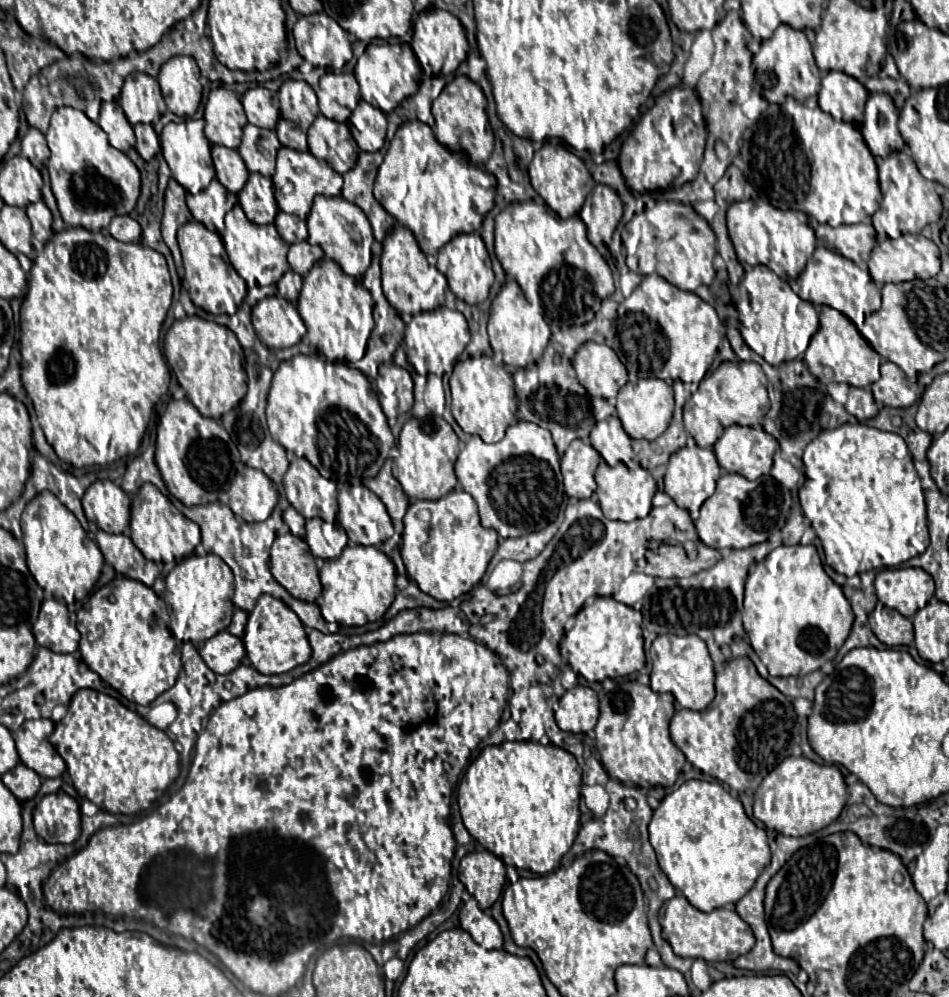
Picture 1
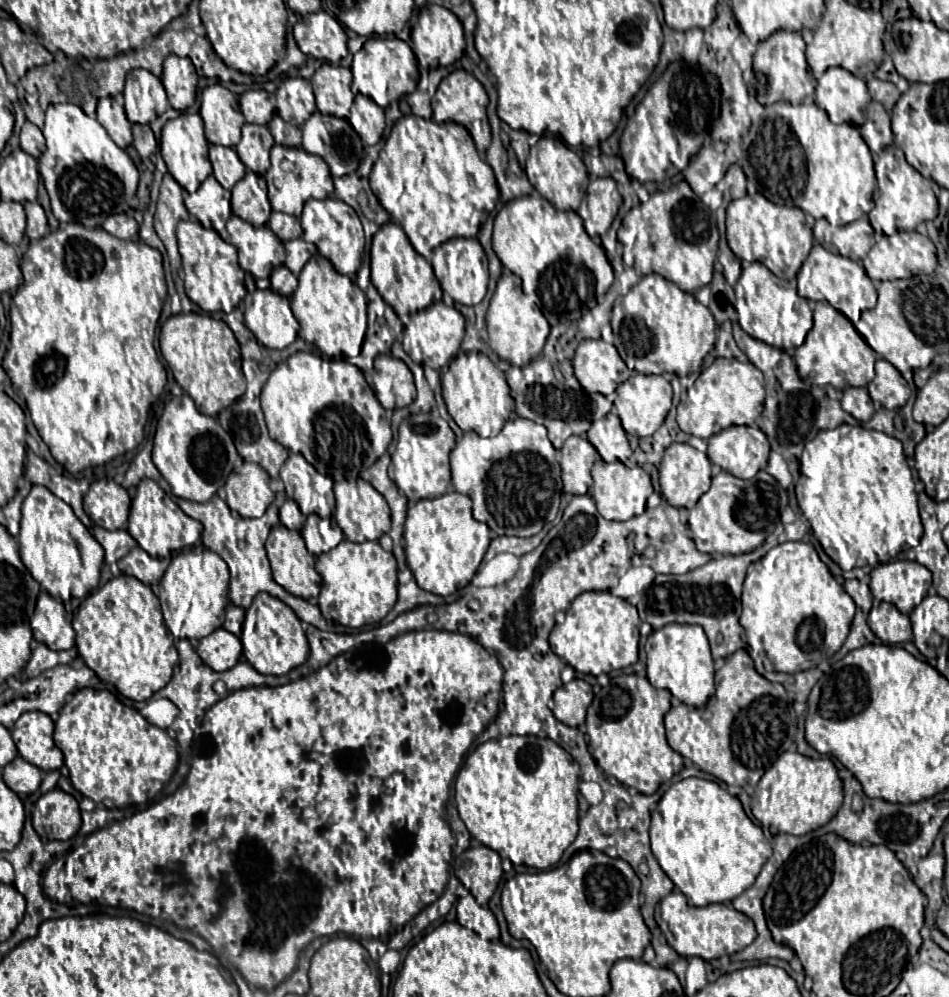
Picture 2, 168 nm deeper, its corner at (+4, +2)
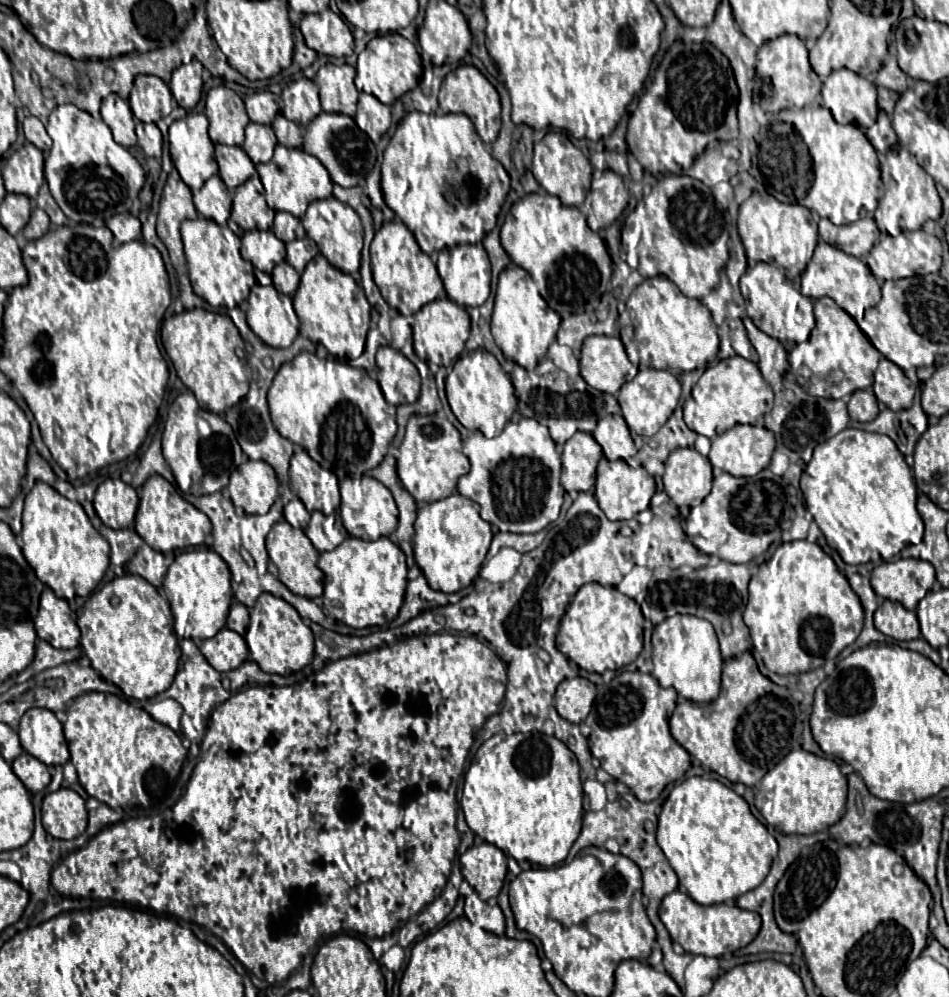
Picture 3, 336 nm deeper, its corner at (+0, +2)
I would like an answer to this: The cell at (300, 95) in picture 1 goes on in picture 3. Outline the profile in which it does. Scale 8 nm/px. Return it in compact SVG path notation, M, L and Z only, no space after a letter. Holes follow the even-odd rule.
M310 79L292 81L282 91L282 115L298 125L308 125L322 111L318 87Z

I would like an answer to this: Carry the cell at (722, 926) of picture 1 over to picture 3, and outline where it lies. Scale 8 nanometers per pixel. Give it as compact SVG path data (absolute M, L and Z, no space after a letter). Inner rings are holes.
M674 891L666 895L658 909L660 921L666 925L674 943L682 945L686 953L706 955L706 957L722 957L724 953L734 953L736 949L746 947L760 931L760 915L754 911L746 911L736 907L734 903L718 903L718 905L698 905L684 891Z

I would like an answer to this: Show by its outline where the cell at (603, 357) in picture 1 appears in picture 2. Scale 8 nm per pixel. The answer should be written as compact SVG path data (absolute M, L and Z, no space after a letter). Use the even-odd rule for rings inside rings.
M584 339L576 349L572 365L576 379L588 393L612 395L632 375L616 347L602 339Z

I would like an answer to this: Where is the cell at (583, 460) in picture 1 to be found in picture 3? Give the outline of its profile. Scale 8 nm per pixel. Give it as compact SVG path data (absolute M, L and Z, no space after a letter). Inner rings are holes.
M578 431L562 451L562 487L566 491L590 491L596 483L596 465L602 459L602 447L590 433Z

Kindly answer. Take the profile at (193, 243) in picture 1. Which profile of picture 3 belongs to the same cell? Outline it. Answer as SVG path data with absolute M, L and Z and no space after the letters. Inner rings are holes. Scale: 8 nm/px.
M194 219L182 223L181 238L184 241L184 253L188 259L188 273L192 289L198 297L206 299L213 308L232 309L242 303L256 283L254 267L240 257L240 239L230 233L227 226L220 226L210 219Z

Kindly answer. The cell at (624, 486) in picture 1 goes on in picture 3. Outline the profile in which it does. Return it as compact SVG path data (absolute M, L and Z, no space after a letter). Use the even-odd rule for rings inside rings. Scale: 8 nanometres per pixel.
M606 457L598 463L594 495L596 495L596 501L598 501L600 509L606 513L608 519L612 519L612 521L632 519L640 511L648 509L654 491L656 491L654 477L648 475L648 471L644 467L634 469L626 461L608 461Z

